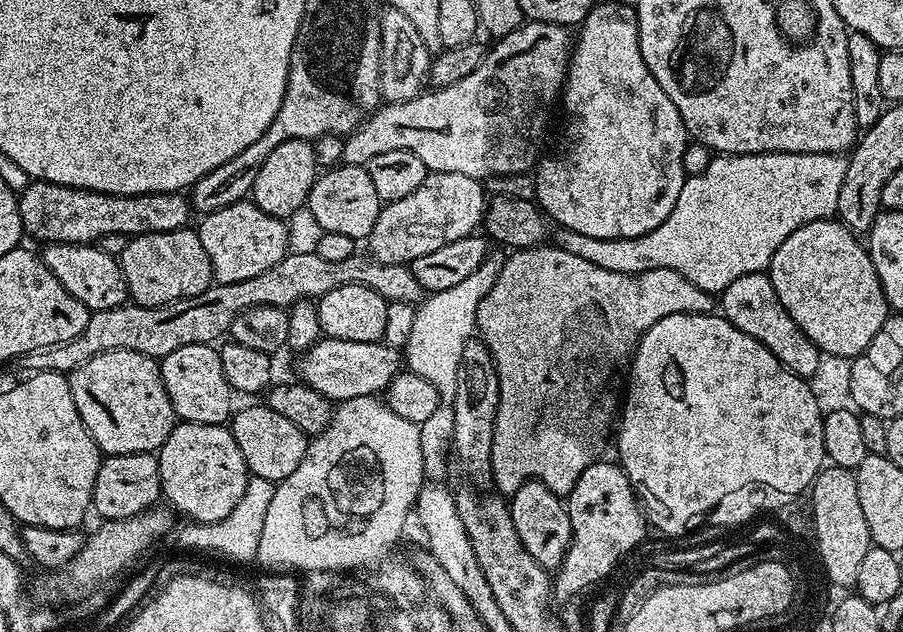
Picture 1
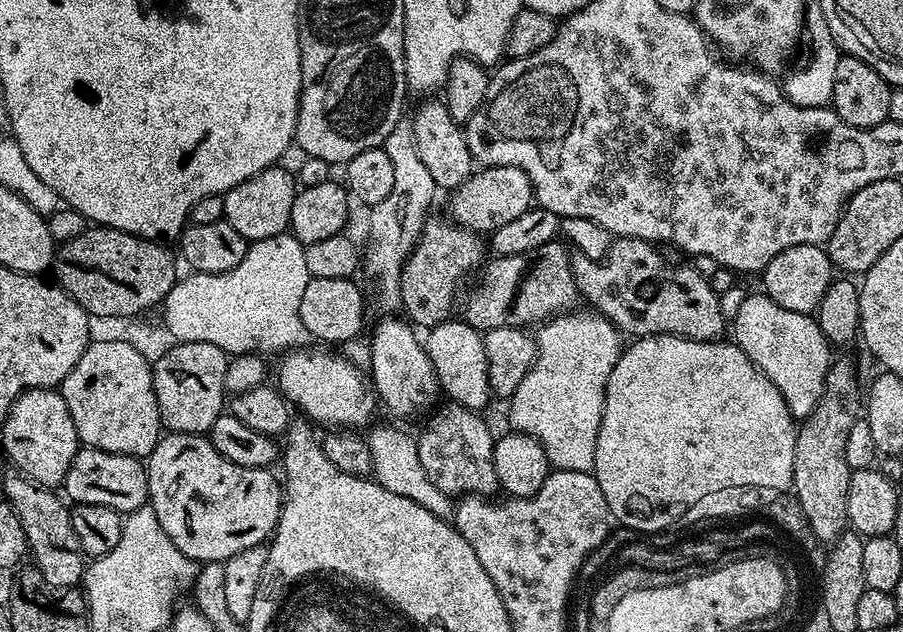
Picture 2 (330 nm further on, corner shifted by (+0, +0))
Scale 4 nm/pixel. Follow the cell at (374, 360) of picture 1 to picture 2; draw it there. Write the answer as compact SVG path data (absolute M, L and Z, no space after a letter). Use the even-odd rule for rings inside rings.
M449 318L427 329L422 340L426 354L433 363L439 391L453 404L464 404L473 410L484 410L490 401L488 367L484 337L460 318Z

